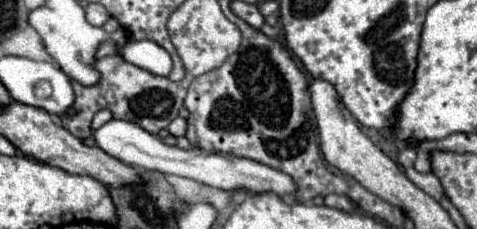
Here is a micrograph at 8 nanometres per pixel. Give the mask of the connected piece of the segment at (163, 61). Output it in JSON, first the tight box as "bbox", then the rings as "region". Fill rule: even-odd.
{"bbox":[122,40,172,76],"region":[[[138,40],[138,42],[128,42],[122,48],[122,56],[126,62],[144,68],[156,76],[168,76],[172,70],[172,58],[170,54],[158,46],[156,42],[150,40]]]}

